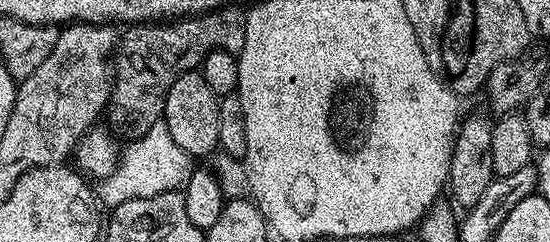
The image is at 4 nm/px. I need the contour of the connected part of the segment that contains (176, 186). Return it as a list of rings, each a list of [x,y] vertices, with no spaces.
[[[158,119],[147,131],[142,132],[131,147],[122,152],[118,166],[114,173],[100,180],[97,187],[98,200],[114,209],[125,201],[140,199],[141,197],[157,196],[163,192],[176,191],[186,186],[195,169],[193,157],[187,153],[169,134],[168,123]]]

